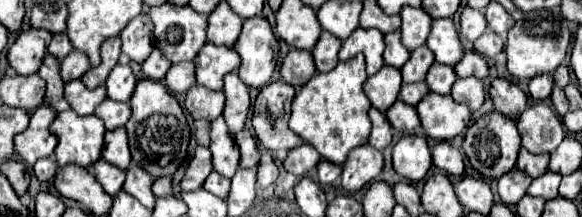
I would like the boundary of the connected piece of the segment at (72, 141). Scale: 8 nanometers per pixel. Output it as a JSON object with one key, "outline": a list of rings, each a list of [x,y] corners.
{"outline":[[[73,110],[59,112],[49,126],[59,144],[55,156],[59,166],[75,162],[79,166],[91,166],[103,148],[103,120],[95,114],[77,116]]]}

